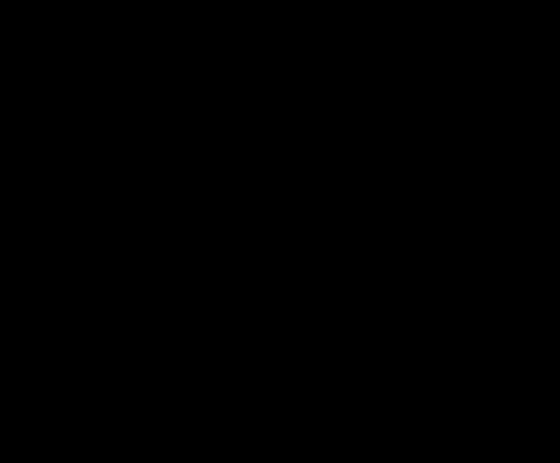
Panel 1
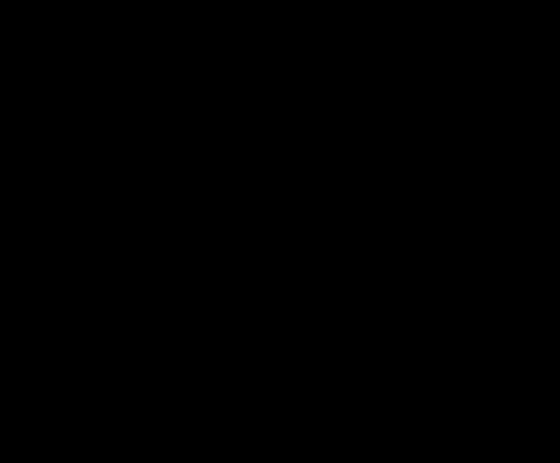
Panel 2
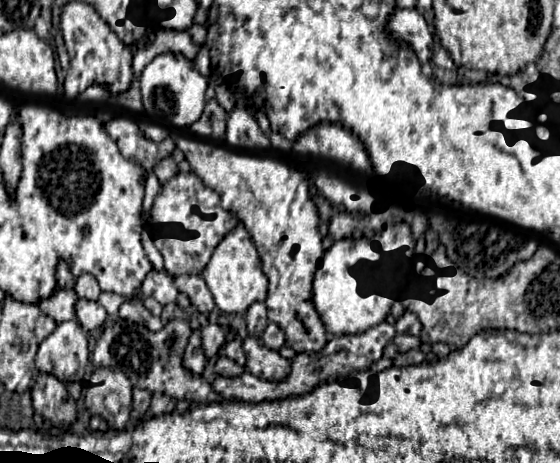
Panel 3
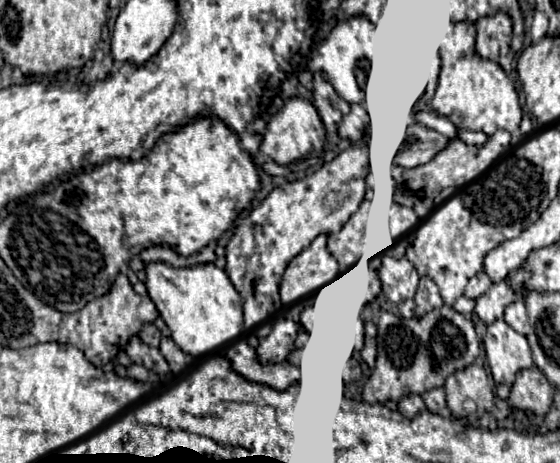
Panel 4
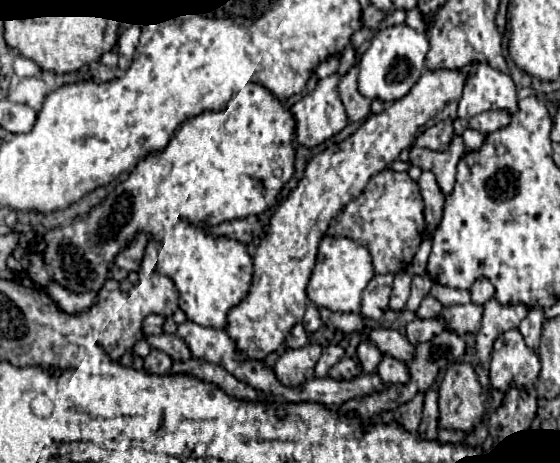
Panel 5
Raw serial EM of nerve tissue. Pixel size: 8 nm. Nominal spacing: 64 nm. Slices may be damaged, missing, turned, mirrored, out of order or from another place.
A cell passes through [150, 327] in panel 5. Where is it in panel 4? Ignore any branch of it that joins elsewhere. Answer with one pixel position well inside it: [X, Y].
[151, 336]

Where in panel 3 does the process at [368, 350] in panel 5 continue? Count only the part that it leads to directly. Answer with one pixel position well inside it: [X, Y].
[213, 336]

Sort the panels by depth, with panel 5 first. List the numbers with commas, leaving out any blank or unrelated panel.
5, 3, 4

